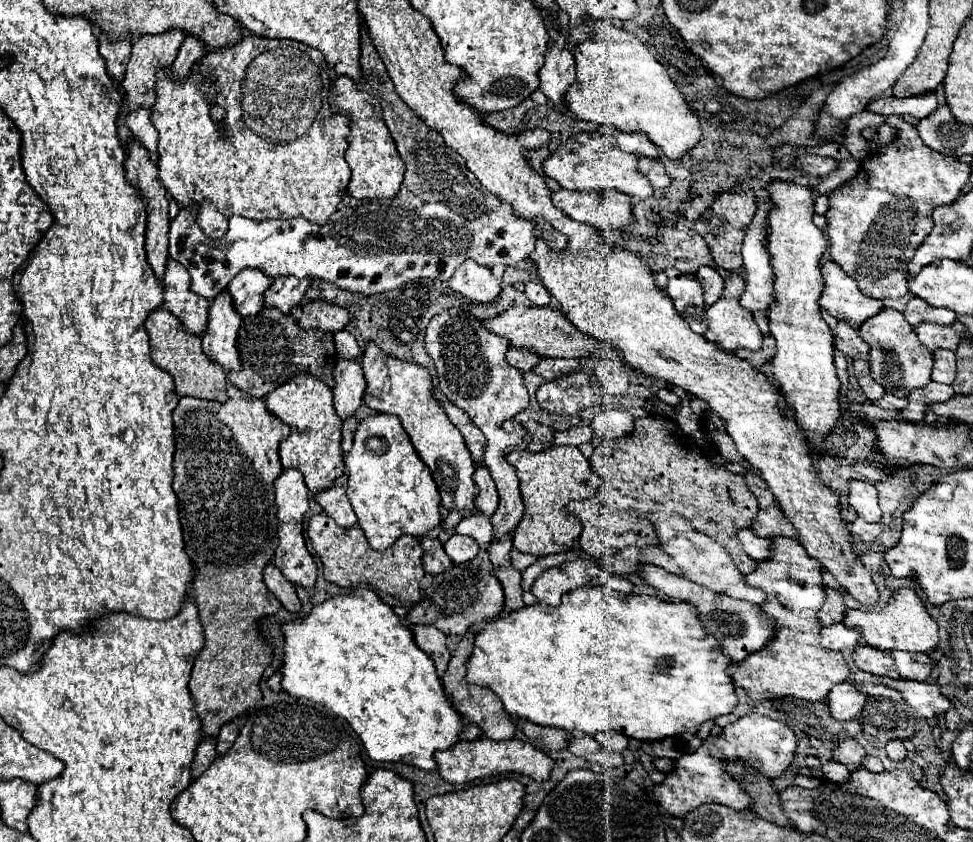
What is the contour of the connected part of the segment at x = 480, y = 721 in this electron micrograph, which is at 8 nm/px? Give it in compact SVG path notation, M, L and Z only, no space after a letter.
M469 631L457 645L455 649L451 651L451 661L447 665L447 671L443 675L443 687L445 691L449 693L449 699L453 703L453 707L465 717L469 719L471 723L479 725L483 735L489 737L489 739L513 739L515 735L515 721L513 717L505 711L505 707L501 705L501 699L491 693L491 689L485 689L485 687L479 687L479 685L473 685L473 683L467 683L465 675L467 675L467 659L471 657L471 651L473 651L473 641L475 641L475 633Z

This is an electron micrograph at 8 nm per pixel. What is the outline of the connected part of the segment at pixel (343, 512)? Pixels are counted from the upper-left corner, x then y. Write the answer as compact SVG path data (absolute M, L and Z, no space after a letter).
M341 475L335 479L335 485L331 489L325 489L323 493L315 495L315 501L323 507L323 511L337 521L341 527L353 527L357 523L357 517L353 513L353 507L347 499L347 475Z

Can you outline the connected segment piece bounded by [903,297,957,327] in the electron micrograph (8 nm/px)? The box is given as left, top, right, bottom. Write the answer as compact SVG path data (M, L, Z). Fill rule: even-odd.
M913 297L907 303L907 309L903 313L909 321L909 325L919 325L919 323L939 323L939 325L953 325L955 323L955 313L951 313L949 309L937 309L927 305L923 299Z

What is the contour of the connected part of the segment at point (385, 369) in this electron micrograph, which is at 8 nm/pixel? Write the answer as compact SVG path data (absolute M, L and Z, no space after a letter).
M369 345L365 349L361 357L361 367L367 379L365 403L375 411L397 415L401 419L401 425L411 437L415 451L433 473L433 479L441 493L441 507L445 507L447 511L461 511L463 515L473 515L477 511L475 497L479 493L473 481L475 463L459 429L455 429L451 421L447 421L447 415L433 399L429 371L415 363L385 357L385 353L379 353L375 345Z

